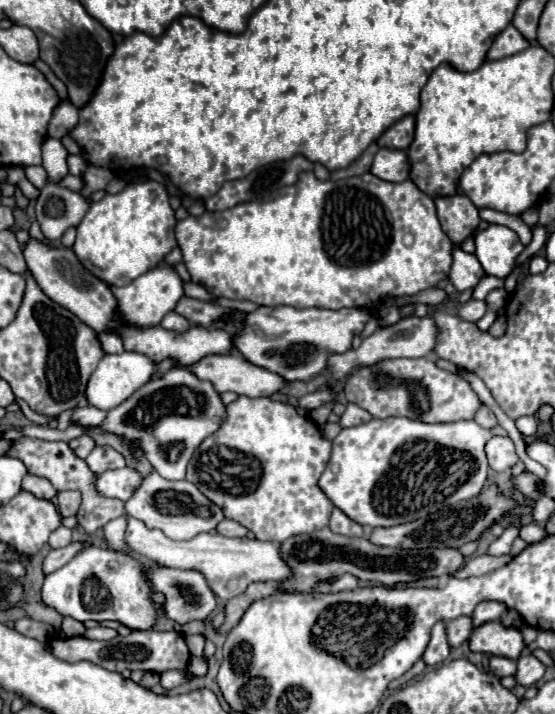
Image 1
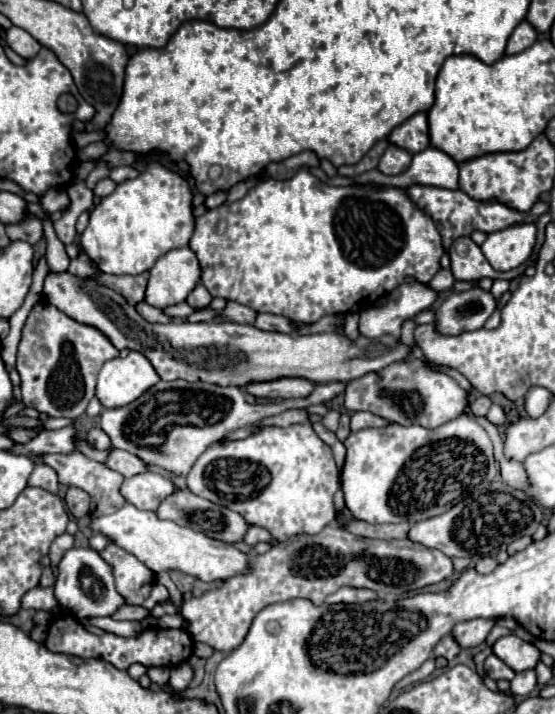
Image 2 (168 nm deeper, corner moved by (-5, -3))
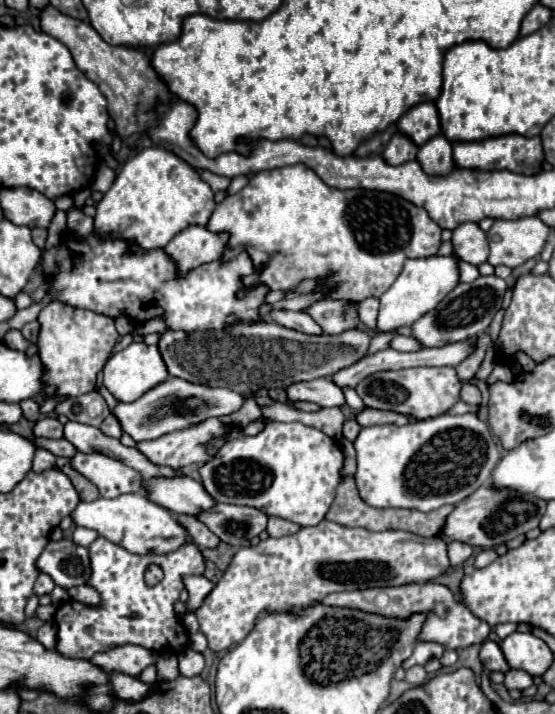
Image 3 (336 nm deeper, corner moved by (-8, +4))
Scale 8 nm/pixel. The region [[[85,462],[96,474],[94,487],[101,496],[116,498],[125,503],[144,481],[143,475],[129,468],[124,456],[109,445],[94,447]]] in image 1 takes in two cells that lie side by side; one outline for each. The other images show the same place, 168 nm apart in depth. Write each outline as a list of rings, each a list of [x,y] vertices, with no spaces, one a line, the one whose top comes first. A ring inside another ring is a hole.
[[[109,445],[94,447],[85,462],[88,464],[88,468],[95,472],[96,475],[127,466],[124,456]]]
[[[128,466],[121,469],[108,470],[96,475],[94,487],[96,487],[96,491],[101,496],[116,498],[125,503],[132,498],[133,493],[141,485],[141,481],[144,481],[142,476],[137,470]]]

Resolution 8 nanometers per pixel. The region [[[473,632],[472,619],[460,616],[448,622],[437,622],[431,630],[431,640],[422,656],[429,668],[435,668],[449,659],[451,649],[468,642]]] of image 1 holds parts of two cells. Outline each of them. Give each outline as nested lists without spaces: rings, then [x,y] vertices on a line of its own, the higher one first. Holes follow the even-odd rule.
[[[460,616],[454,620],[445,622],[446,638],[451,649],[468,642],[473,632],[472,619],[469,616]]]
[[[437,622],[431,630],[431,640],[422,656],[429,668],[435,668],[449,659],[451,646],[446,638],[445,622]]]

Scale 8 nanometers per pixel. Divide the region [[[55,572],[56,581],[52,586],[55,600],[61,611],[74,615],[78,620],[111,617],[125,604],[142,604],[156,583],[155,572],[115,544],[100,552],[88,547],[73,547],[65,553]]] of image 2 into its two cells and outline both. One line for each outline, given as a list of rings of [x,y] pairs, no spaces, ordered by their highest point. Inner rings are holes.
[[[115,544],[108,545],[100,555],[112,564],[117,591],[125,597],[127,604],[142,604],[156,583],[156,573]]]
[[[73,547],[65,553],[58,568],[55,569],[55,600],[61,611],[74,617],[89,620],[96,617],[111,617],[119,607],[127,604],[127,600],[117,591],[112,564],[100,552],[93,548]]]

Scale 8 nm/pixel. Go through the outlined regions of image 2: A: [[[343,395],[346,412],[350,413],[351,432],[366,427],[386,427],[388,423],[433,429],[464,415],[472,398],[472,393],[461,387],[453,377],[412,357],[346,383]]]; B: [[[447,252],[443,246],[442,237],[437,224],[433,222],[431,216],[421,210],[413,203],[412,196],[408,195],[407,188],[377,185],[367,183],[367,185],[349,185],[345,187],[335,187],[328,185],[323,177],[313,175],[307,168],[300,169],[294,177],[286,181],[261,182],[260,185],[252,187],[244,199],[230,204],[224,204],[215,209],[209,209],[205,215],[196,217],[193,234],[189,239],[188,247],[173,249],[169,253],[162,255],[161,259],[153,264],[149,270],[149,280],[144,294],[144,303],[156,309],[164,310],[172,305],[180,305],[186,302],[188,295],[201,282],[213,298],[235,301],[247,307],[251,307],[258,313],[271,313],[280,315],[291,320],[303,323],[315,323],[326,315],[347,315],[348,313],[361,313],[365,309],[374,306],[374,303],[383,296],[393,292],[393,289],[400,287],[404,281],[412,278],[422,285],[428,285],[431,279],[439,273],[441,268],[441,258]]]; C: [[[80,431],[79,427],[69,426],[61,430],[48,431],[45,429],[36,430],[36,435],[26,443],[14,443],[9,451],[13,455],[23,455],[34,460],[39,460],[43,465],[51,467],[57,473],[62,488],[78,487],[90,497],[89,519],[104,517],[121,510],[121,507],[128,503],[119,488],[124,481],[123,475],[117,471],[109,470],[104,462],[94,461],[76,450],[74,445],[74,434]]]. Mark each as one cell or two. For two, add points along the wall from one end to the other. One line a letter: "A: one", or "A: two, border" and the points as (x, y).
A: two, border (350, 413), (352, 411), (364, 410), (377, 414), (388, 422)
B: two, border (188, 246), (196, 256), (200, 269), (200, 281)
C: two, border (76, 450), (48, 452), (39, 459)

